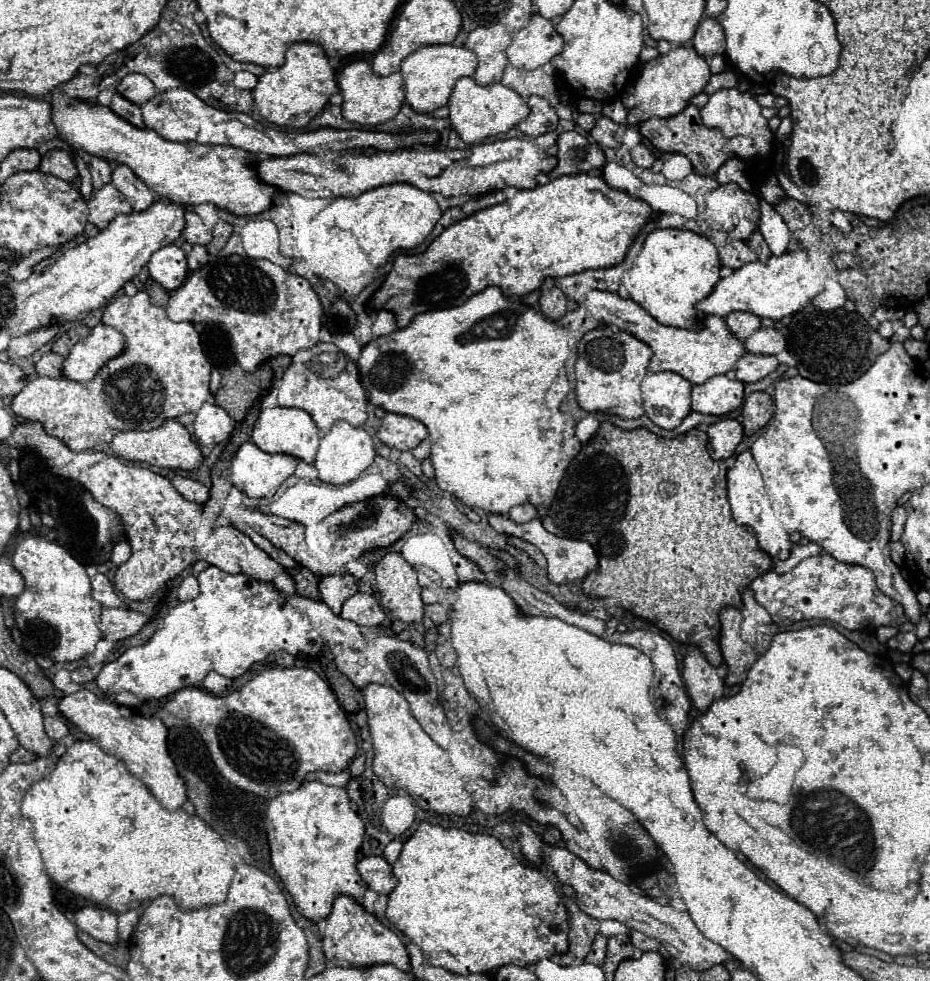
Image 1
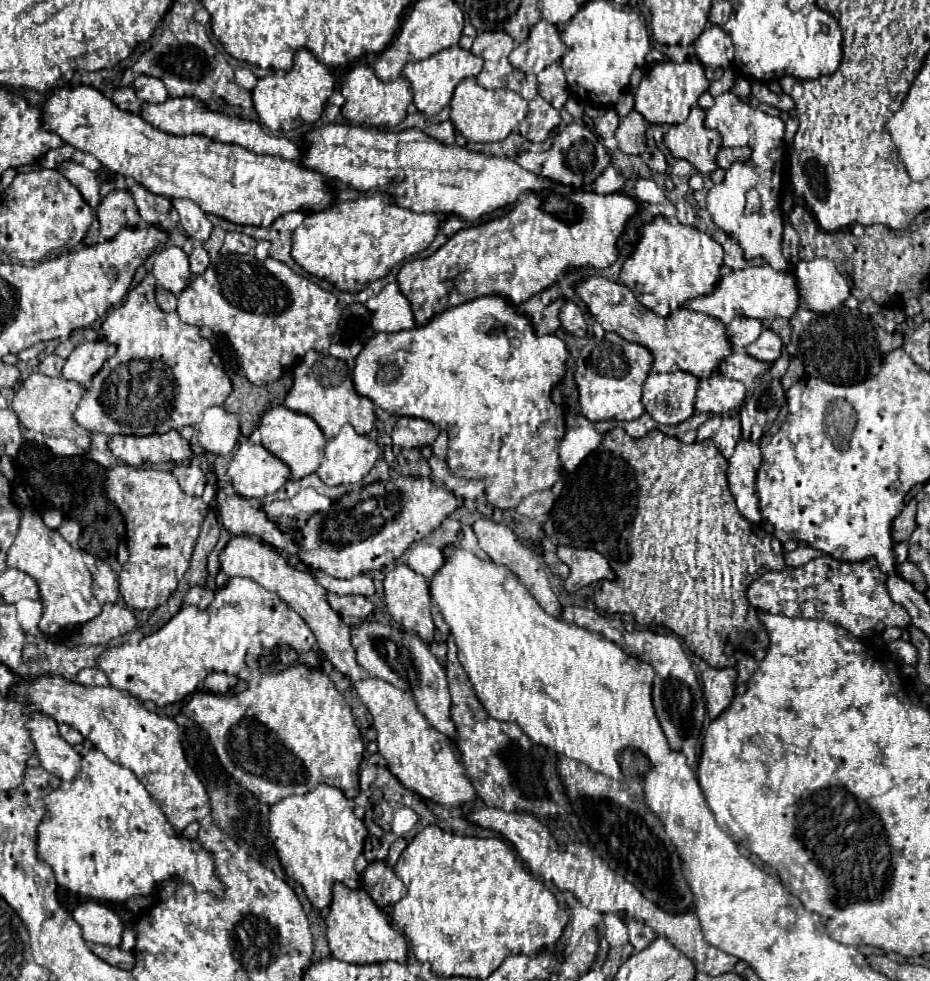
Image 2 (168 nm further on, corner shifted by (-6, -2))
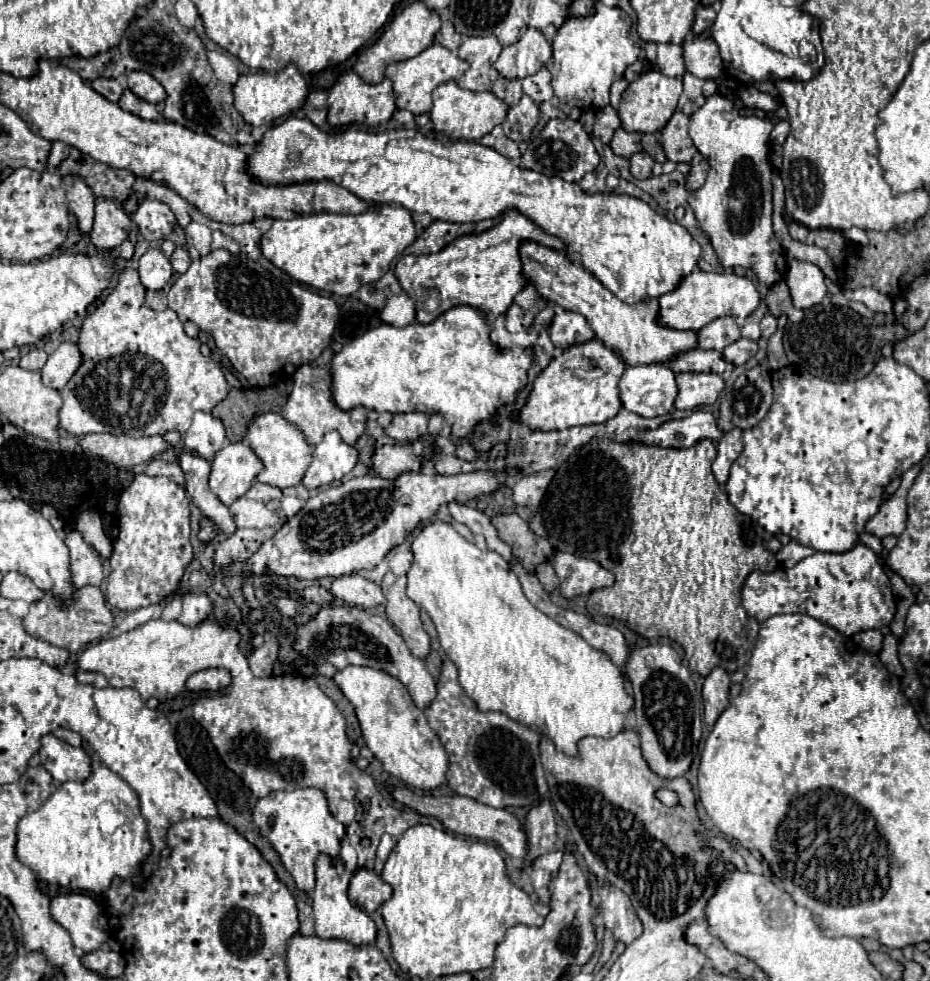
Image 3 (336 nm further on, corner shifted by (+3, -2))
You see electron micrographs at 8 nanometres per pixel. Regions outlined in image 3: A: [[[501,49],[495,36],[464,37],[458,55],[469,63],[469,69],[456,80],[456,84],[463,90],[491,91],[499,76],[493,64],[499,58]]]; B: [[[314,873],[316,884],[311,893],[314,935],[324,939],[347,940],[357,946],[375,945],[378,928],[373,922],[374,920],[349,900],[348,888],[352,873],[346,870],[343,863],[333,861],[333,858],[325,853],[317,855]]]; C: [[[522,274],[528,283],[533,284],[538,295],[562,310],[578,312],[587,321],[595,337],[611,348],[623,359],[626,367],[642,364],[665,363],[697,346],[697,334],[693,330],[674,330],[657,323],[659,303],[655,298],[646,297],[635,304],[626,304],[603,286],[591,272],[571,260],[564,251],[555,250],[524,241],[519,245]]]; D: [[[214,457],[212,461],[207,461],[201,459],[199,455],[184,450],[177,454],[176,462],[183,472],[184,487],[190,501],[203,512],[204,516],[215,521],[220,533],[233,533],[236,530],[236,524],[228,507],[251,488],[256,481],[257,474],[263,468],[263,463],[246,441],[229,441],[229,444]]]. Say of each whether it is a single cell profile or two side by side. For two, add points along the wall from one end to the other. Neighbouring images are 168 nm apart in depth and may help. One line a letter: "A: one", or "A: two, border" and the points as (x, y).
A: one
B: one
C: one
D: two, border (210, 461), (208, 485), (216, 497), (227, 507)

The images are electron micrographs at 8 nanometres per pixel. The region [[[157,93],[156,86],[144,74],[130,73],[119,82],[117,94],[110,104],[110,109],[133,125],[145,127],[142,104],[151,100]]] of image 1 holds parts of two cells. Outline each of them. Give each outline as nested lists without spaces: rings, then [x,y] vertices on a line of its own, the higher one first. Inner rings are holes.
[[[130,73],[124,76],[117,86],[117,94],[121,94],[129,102],[134,102],[141,107],[142,104],[151,100],[156,93],[156,86],[144,74]]]
[[[121,94],[114,95],[114,99],[109,107],[112,112],[132,122],[133,125],[140,128],[145,127],[143,114],[141,114],[141,106],[137,106],[134,102],[129,102],[127,98],[124,98]]]

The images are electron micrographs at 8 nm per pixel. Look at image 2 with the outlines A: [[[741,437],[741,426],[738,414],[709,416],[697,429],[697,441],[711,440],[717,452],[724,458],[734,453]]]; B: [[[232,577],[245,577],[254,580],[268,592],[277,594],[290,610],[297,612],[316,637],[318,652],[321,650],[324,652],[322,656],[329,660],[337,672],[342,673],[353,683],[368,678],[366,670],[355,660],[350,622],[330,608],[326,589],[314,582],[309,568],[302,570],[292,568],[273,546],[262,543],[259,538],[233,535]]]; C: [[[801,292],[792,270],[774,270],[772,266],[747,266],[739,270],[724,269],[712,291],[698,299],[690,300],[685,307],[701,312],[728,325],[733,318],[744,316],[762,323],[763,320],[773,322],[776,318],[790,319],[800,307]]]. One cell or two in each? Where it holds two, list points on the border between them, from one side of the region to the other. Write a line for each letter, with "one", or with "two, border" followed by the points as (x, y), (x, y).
A: one
B: one
C: one

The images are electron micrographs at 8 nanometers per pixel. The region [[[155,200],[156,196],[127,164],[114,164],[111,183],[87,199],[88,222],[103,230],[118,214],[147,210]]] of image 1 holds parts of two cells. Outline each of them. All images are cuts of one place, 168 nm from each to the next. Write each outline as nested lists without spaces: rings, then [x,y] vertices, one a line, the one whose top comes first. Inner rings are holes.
[[[114,164],[111,184],[128,199],[133,211],[147,210],[156,200],[151,190],[127,164]]]
[[[104,184],[87,199],[89,209],[88,222],[99,230],[106,228],[118,214],[128,214],[133,211],[128,199],[117,190],[114,184]]]

